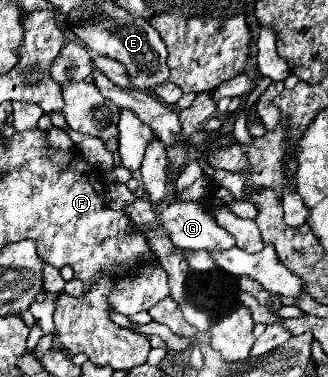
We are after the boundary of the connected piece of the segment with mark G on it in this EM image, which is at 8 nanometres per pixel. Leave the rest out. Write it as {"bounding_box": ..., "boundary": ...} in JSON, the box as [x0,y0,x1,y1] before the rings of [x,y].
{"bounding_box":[163,201,235,249],"boundary":[[[173,201],[163,209],[163,227],[169,231],[173,243],[181,249],[227,249],[235,239],[205,211],[201,203]]]}

